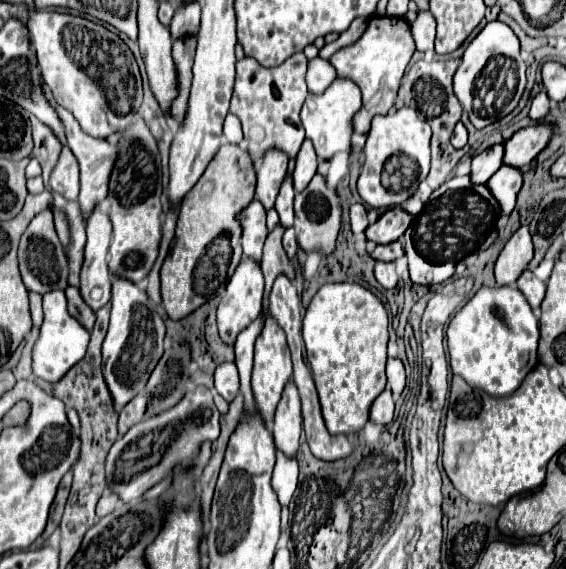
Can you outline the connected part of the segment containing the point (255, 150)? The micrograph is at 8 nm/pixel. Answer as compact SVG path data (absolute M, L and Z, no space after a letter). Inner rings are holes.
M302 52L290 56L276 68L262 68L252 58L236 62L236 84L232 94L230 112L238 116L244 132L246 148L254 162L260 162L272 148L284 152L288 158L296 158L302 142L304 128L300 128L300 104L304 104L306 88L306 66L308 60Z

